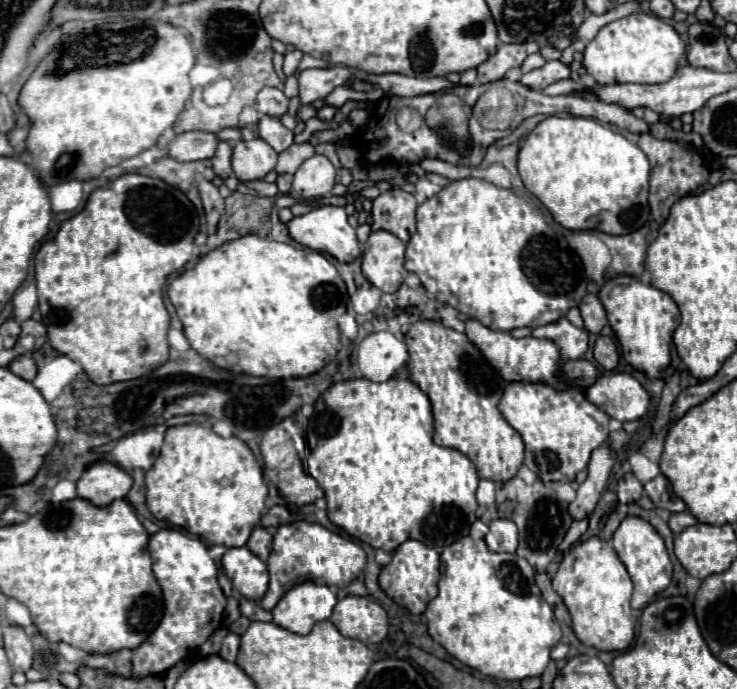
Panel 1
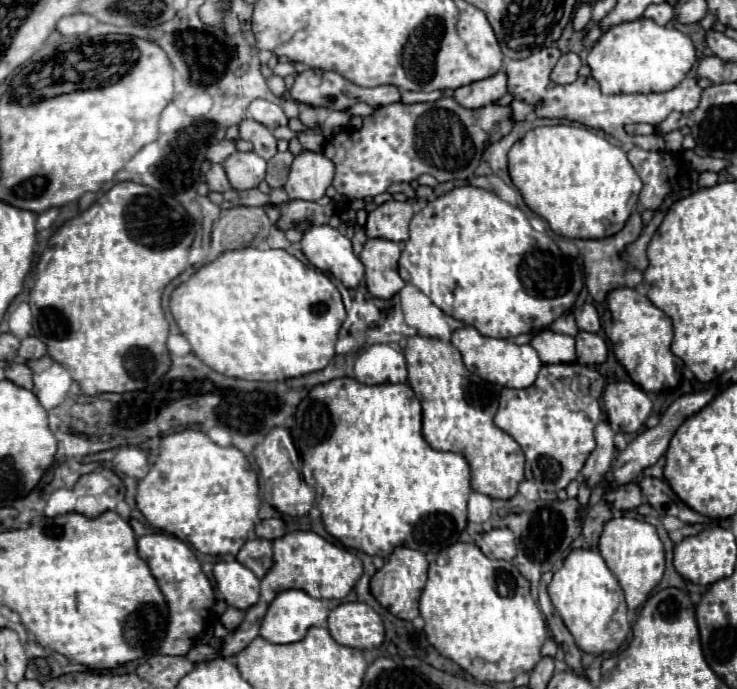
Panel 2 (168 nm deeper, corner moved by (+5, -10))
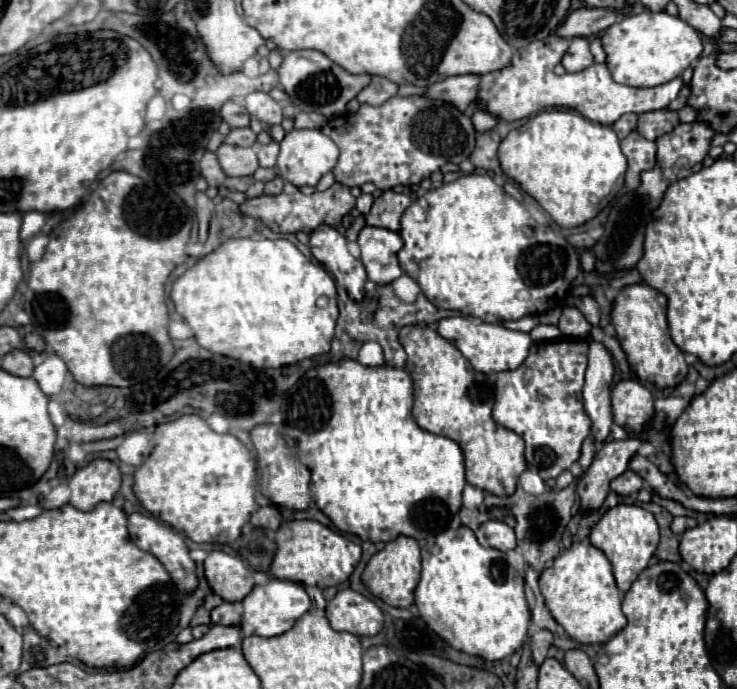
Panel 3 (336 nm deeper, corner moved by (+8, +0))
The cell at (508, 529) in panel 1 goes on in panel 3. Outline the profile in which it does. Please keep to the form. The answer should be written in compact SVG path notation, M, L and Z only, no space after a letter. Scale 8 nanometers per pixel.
M485 522L479 526L481 534L487 540L487 546L497 548L501 552L515 548L515 532L505 522Z

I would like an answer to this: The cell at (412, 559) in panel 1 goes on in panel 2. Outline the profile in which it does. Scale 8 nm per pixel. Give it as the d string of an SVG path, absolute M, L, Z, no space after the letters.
M400 546L400 548L396 548L390 554L386 564L372 576L370 592L394 616L398 616L402 620L414 620L418 616L418 600L420 600L420 594L424 590L426 574L428 574L428 560L426 560L426 556L422 552L418 552L418 550Z

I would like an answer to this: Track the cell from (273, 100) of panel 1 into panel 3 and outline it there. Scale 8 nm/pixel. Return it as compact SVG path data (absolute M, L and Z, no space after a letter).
M253 92L245 96L245 108L247 112L267 124L281 124L283 120L283 112L279 102L275 102L269 94L265 92Z

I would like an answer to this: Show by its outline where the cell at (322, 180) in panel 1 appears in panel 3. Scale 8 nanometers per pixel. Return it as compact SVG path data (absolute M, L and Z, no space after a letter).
M293 128L281 140L277 170L279 170L279 176L283 180L287 180L295 186L315 186L323 174L333 170L333 166L337 164L337 158L339 158L339 148L321 130L309 130L309 128L297 130L297 128Z

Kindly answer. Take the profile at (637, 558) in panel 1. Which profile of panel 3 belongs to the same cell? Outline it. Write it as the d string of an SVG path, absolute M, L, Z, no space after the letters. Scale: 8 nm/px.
M617 504L615 508L609 508L603 518L591 528L589 536L591 544L599 548L609 562L613 564L613 576L617 580L617 586L621 592L627 592L631 584L637 580L637 576L645 570L651 556L657 550L659 544L659 528L651 512L635 506L635 504Z

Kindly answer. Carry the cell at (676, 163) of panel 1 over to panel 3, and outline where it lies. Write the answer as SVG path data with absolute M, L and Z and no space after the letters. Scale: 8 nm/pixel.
M633 130L627 138L621 140L621 150L627 158L625 182L629 188L637 188L639 174L655 166L655 142L645 140L639 132Z

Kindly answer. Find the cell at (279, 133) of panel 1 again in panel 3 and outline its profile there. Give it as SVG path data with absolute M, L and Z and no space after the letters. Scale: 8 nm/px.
M225 102L219 110L221 118L231 126L231 128L244 128L250 125L251 117L249 112L235 102Z

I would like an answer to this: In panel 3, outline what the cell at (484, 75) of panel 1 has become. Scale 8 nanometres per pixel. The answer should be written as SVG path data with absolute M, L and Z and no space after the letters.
M467 74L467 76L451 76L441 82L435 82L427 88L425 96L433 96L435 100L449 100L455 108L465 110L477 96L479 76Z

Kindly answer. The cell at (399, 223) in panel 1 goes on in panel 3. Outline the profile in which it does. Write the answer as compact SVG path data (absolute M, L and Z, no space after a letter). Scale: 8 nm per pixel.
M385 190L379 198L375 198L371 212L365 216L367 224L397 232L401 216L409 204L411 204L411 198L407 194Z

